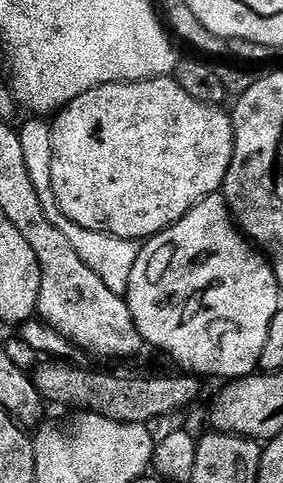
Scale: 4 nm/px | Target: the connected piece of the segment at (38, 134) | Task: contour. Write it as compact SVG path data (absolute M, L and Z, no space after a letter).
M47 123L45 125L27 125L24 129L20 128L18 134L21 139L21 151L25 153L28 177L33 183L37 199L41 199L41 211L45 215L45 219L49 219L49 223L53 223L53 227L57 227L57 231L61 231L61 235L65 235L65 239L69 239L73 251L77 251L77 255L81 255L85 267L89 267L89 271L93 271L93 275L97 275L97 279L101 279L101 283L105 283L105 287L109 287L109 291L113 291L113 295L126 298L129 275L133 275L133 267L139 258L140 242L129 237L114 237L108 233L89 231L85 227L73 223L73 219L66 217L57 203L51 186L51 172L53 171L51 125Z

